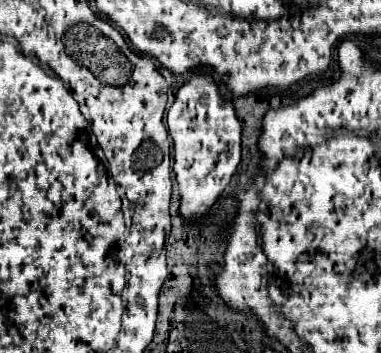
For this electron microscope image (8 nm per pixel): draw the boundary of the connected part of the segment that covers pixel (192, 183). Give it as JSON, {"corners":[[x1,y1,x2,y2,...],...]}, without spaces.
{"corners":[[195,72,177,92,167,112,167,128,175,144,173,170,181,190,179,208,187,220,195,220,213,206,241,162,241,124,233,104,221,96,213,76]]}

